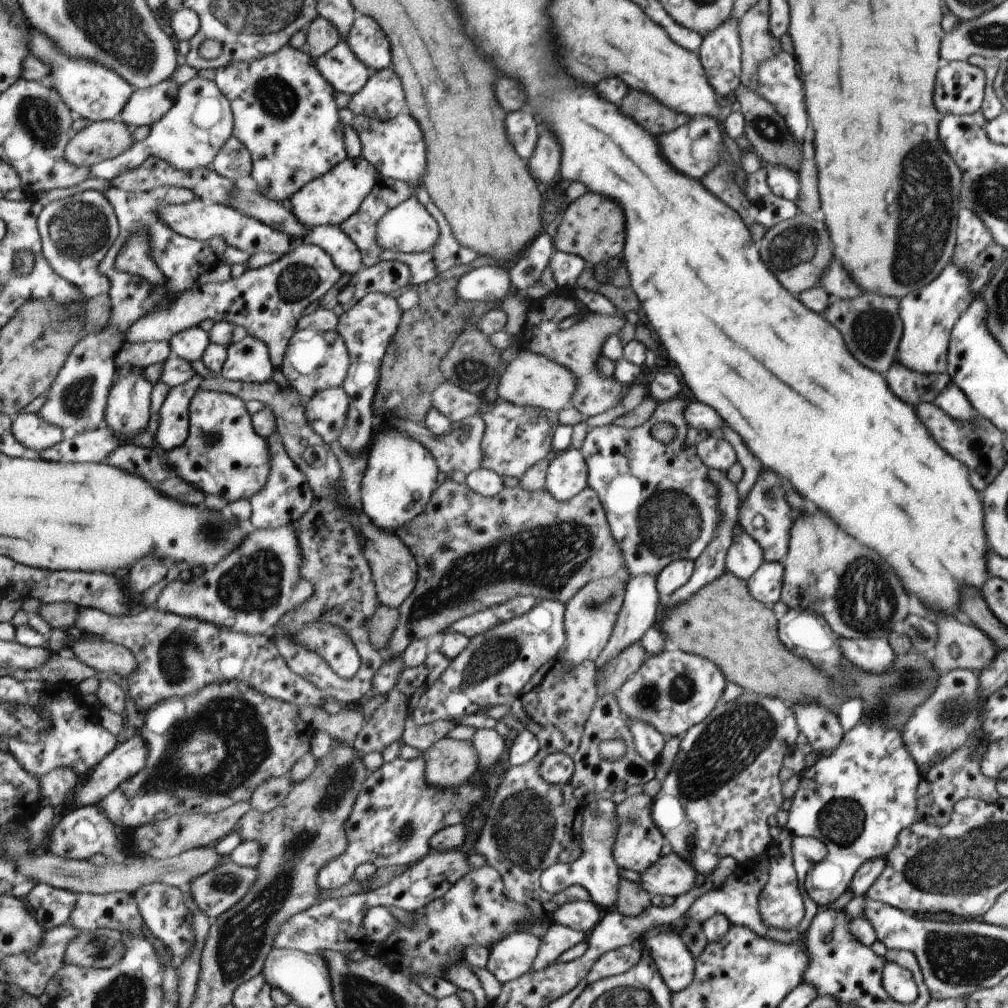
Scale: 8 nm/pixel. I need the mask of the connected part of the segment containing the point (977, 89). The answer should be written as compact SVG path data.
M967 61L945 62L934 86L939 114L968 115L980 110L985 76L983 70Z

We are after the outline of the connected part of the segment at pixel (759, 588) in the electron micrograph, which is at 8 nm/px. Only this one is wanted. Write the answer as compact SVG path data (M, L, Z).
M763 562L746 580L750 595L761 604L775 604L780 600L783 566L779 562Z

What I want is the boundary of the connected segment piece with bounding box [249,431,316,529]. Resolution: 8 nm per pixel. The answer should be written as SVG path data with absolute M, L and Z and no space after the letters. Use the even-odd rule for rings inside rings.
M275 432L266 440L267 444L271 444L271 476L263 486L263 490L257 492L249 501L252 507L250 520L255 529L281 528L297 522L311 510L316 499L307 476L287 452L280 432Z

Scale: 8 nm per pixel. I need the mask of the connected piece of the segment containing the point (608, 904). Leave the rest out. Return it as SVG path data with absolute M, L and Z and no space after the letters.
M599 799L581 805L580 840L581 854L571 863L557 863L543 870L541 886L547 892L555 894L568 886L579 885L590 893L590 901L596 904L601 912L615 908L617 884L619 884L618 866L612 858L611 846L617 832L615 804L611 799Z

